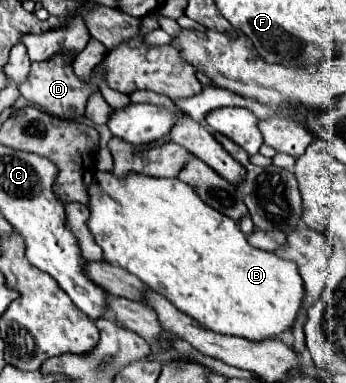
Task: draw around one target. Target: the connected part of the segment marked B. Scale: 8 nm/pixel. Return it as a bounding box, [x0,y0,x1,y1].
[88,172,304,342]

